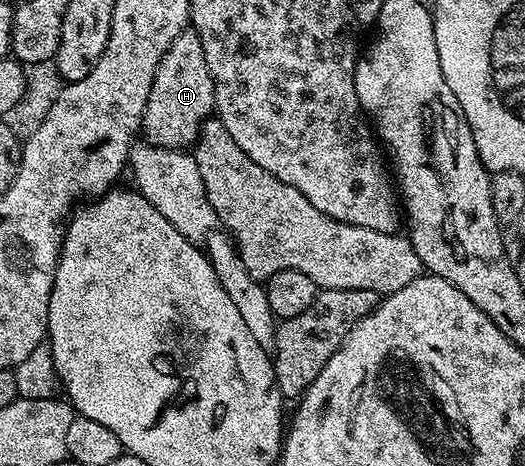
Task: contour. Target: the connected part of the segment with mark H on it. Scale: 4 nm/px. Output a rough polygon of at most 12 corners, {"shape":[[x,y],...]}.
{"shape":[[183,29],[158,63],[143,140],[195,146],[213,116],[206,51]]}

